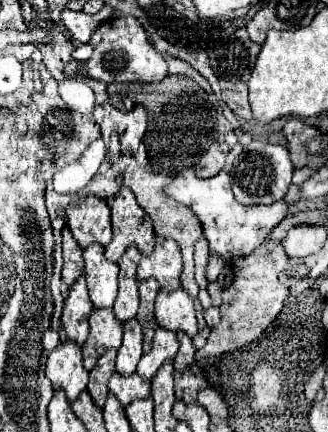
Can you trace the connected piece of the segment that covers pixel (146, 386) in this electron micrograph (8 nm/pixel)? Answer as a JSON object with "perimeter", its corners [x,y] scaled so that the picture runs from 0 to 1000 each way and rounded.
{"perimeter":[[[348,861],[329,894],[335,894],[335,907],[354,912],[354,921],[366,926],[372,940],[396,935],[415,921],[451,921],[457,917],[457,884],[433,880],[421,861],[409,861],[396,870],[372,870],[372,866]]]}

